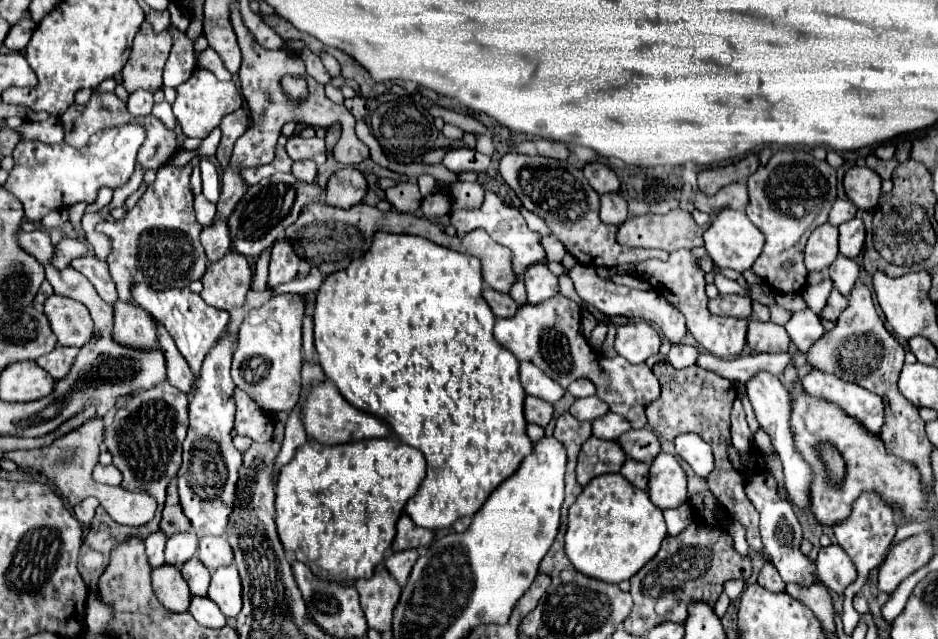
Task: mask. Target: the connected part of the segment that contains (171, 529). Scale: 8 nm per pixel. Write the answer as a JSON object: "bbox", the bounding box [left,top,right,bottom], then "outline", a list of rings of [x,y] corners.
{"bbox":[160,482,190,534],"outline":[[[172,482],[170,488],[168,488],[166,506],[164,506],[164,510],[162,510],[160,528],[162,528],[166,534],[176,534],[176,532],[190,530],[190,520],[186,520],[186,516],[182,514],[182,508],[180,508],[180,502],[178,502],[176,482]]]}

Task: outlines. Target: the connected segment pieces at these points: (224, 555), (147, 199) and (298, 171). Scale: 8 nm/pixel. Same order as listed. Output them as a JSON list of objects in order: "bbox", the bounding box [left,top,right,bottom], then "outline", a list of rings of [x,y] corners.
[{"bbox":[198,536,232,570],"outline":[[[204,536],[200,538],[198,558],[210,570],[232,564],[232,548],[222,536]]]},{"bbox":[96,166,206,302],"outline":[[[162,166],[156,180],[146,188],[144,196],[128,210],[126,218],[116,222],[100,222],[96,232],[112,238],[112,252],[108,256],[110,276],[116,284],[122,302],[134,302],[132,286],[148,284],[154,290],[168,290],[170,286],[188,286],[188,276],[202,276],[206,270],[206,254],[200,244],[202,226],[194,218],[194,196],[188,188],[190,166]]]},{"bbox":[292,160,316,182],"outline":[[[300,160],[294,162],[292,174],[302,182],[314,182],[316,180],[316,164],[312,160]]]}]

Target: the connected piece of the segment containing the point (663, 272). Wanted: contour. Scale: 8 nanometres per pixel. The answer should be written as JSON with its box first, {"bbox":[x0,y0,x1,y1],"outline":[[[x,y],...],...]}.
{"bbox":[634,250,752,358],"outline":[[[678,250],[672,252],[666,262],[662,260],[646,260],[634,264],[634,276],[646,280],[658,294],[662,294],[674,308],[680,308],[680,312],[686,318],[688,332],[702,344],[710,354],[720,356],[720,358],[734,358],[742,352],[746,344],[746,328],[752,320],[748,316],[746,320],[734,320],[734,318],[724,318],[724,316],[714,316],[708,310],[708,296],[706,296],[706,282],[704,282],[704,272],[696,266],[696,260],[692,258],[690,250]]]}

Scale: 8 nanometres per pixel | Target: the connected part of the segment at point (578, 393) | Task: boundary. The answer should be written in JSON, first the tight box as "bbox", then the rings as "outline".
{"bbox":[568,380,596,398],"outline":[[[576,380],[568,386],[568,392],[574,398],[586,398],[586,396],[596,394],[596,388],[594,388],[594,384],[590,384],[590,380]]]}

